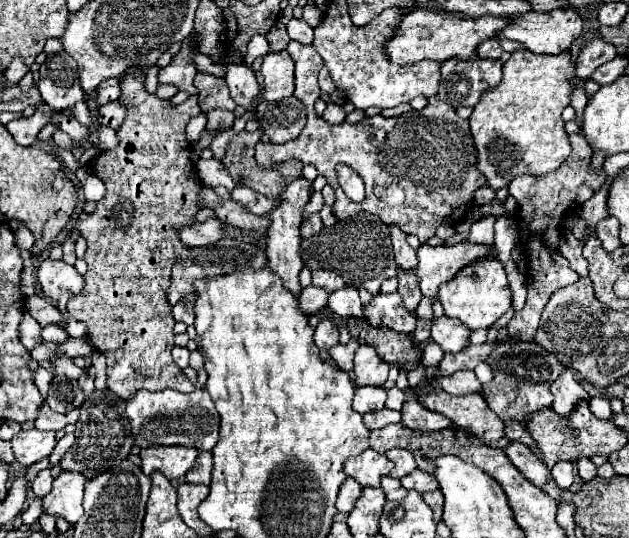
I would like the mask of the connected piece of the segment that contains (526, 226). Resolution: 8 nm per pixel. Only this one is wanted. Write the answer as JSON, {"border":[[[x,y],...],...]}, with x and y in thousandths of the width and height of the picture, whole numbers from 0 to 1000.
{"border":[[[905,249],[905,264],[908,264],[908,286],[905,294],[882,316],[882,320],[873,320],[873,323],[863,323],[863,327],[828,327],[828,338],[816,338],[809,342],[809,361],[822,372],[822,401],[828,409],[828,428],[825,428],[825,450],[831,457],[831,468],[835,468],[835,483],[838,483],[838,532],[841,532],[841,550],[838,550],[838,561],[835,561],[835,572],[828,580],[822,580],[812,599],[806,602],[806,621],[809,628],[822,628],[825,636],[831,632],[847,632],[847,621],[854,617],[854,606],[857,606],[857,591],[860,591],[860,580],[873,558],[873,550],[886,539],[886,535],[895,535],[895,532],[905,532],[911,524],[921,520],[921,509],[914,502],[905,498],[905,487],[889,472],[889,446],[892,446],[892,416],[895,416],[895,405],[905,390],[914,390],[921,387],[930,372],[936,372],[952,349],[955,342],[962,338],[962,320],[955,316],[952,323],[940,320],[936,312],[936,297],[940,297],[940,275],[936,268],[930,264],[927,253],[921,249]]]}

